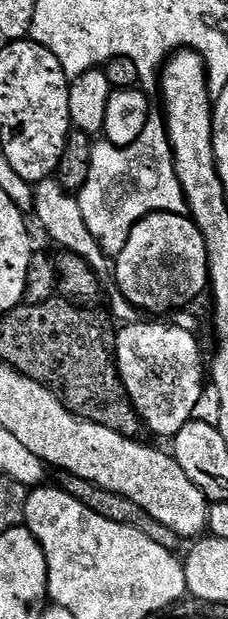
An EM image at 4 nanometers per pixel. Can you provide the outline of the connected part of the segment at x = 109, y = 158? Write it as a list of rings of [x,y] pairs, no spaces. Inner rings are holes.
[[[151,117],[148,125],[144,125],[144,133],[140,133],[140,137],[130,147],[114,147],[105,141],[95,142],[88,181],[82,186],[82,190],[77,192],[76,198],[88,232],[92,233],[100,249],[109,257],[116,257],[122,252],[130,230],[144,216],[155,215],[158,211],[167,211],[173,215],[187,214],[186,198],[174,168],[174,151],[170,148],[165,122],[161,118]]]

